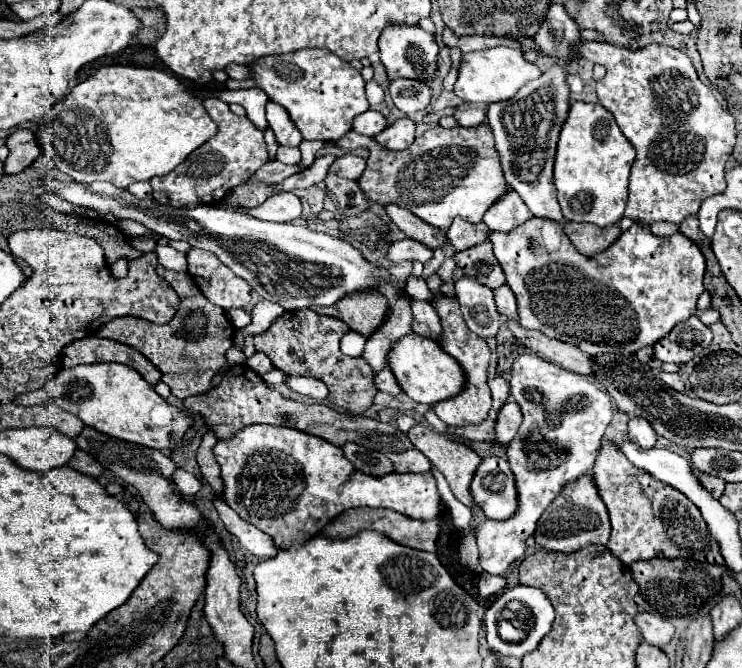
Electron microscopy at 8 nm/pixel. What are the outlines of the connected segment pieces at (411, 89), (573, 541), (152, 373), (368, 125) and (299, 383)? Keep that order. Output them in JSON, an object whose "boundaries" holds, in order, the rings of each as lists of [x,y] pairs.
{"boundaries":[[[[396,78],[390,82],[390,96],[394,106],[410,116],[430,104],[430,86],[418,78]]],[[[590,474],[580,476],[578,480],[574,480],[562,488],[556,502],[552,502],[540,516],[538,528],[534,532],[536,544],[540,544],[544,550],[552,550],[552,552],[576,552],[584,546],[606,544],[608,538],[610,538],[608,510],[600,498],[598,488]]],[[[86,336],[82,340],[74,340],[62,350],[62,366],[74,368],[80,364],[96,364],[96,362],[120,362],[126,364],[142,374],[146,382],[156,386],[162,378],[162,372],[140,352],[132,350],[132,346],[98,338],[98,336]]],[[[366,110],[364,114],[354,118],[354,132],[364,134],[364,136],[376,136],[380,130],[386,128],[386,118],[382,112],[378,110]]],[[[288,376],[286,386],[302,396],[316,398],[316,400],[324,400],[329,393],[327,386],[321,380],[312,377]]]]}

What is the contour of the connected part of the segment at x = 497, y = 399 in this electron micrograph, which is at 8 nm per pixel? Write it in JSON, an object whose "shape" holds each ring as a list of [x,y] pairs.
{"shape":[[[496,376],[496,378],[488,380],[488,386],[492,390],[492,408],[500,410],[506,404],[508,396],[510,396],[510,386],[508,386],[504,376]]]}

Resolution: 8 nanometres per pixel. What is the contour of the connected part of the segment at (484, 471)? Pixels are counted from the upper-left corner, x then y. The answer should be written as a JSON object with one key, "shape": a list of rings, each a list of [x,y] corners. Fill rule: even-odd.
{"shape":[[[484,458],[474,474],[470,490],[476,504],[490,520],[508,520],[518,510],[514,474],[504,458]]]}

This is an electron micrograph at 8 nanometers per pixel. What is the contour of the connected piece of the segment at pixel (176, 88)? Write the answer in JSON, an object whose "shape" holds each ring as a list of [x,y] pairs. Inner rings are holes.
{"shape":[[[120,64],[101,66],[94,76],[74,86],[58,106],[46,112],[36,128],[42,154],[46,154],[60,172],[78,182],[108,180],[118,188],[168,174],[212,134],[216,134],[216,124],[208,118],[202,100],[188,94],[188,88],[175,74],[166,69]]]}

